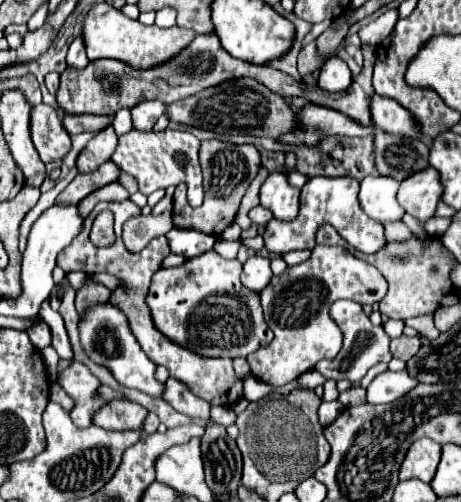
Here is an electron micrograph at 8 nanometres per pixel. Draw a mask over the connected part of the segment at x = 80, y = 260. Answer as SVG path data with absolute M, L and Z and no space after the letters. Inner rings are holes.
M130 199L126 201L120 201L120 203L98 203L92 213L84 219L82 223L82 231L76 235L76 239L66 247L62 249L62 255L58 255L58 267L62 267L66 273L72 273L72 271L86 271L86 273L110 273L114 275L118 281L120 281L120 287L112 291L112 297L110 301L126 315L128 323L130 323L130 331L132 335L136 337L136 341L140 343L142 351L152 359L152 363L156 365L164 365L168 367L170 371L170 377L174 379L180 379L182 383L186 383L190 387L190 391L194 391L198 397L206 399L208 403L212 405L228 405L228 403L234 403L238 399L242 399L242 379L238 379L234 375L234 369L232 369L232 361L228 357L218 357L218 359L212 359L212 357L202 357L202 355L196 355L188 349L184 349L182 345L170 341L166 335L162 335L156 327L154 327L154 321L152 321L152 315L150 315L150 309L146 305L146 295L148 295L148 287L150 287L150 279L152 275L162 267L162 261L164 257L170 255L170 245L168 245L168 239L166 237L156 237L150 241L150 245L140 251L140 253L130 253L124 243L122 243L122 225L126 219L134 217L140 213L140 207L136 207ZM104 209L110 209L114 213L114 219L116 219L116 243L110 245L110 247L94 247L92 241L88 239L88 229L92 227L92 221L94 217L104 211Z

